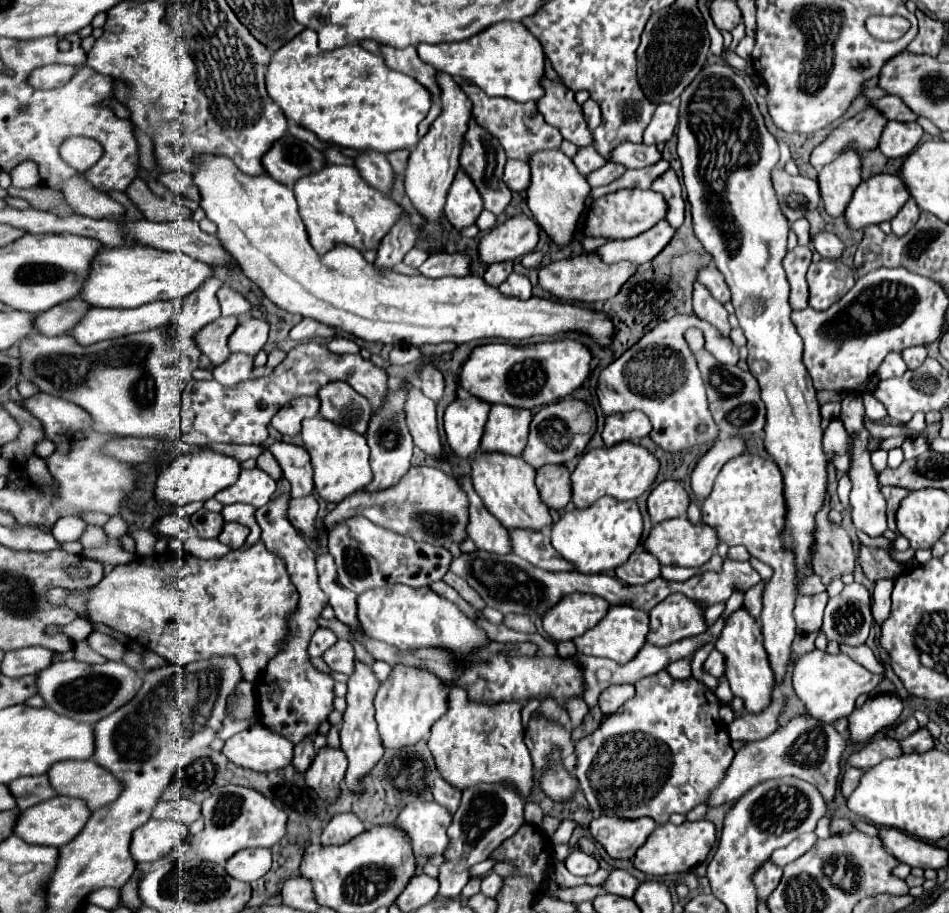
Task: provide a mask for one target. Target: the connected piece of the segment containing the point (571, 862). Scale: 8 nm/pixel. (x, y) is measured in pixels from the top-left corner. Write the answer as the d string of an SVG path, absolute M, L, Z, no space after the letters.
M573 850L569 854L569 858L565 860L565 866L575 876L589 876L589 874L597 872L599 862L593 856L589 856L589 854L581 852L581 850Z

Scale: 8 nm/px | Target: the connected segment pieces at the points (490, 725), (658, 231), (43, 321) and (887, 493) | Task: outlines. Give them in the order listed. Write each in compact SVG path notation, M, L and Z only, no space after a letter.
M451 686L449 688L449 712L441 716L431 728L429 736L429 750L435 758L439 774L459 790L467 786L475 786L481 782L509 782L513 784L525 798L531 792L533 786L533 762L529 756L529 750L523 742L523 724L521 724L521 704L519 702L497 702L497 704L485 704L469 700L467 690L463 686Z
M659 220L653 228L649 228L649 232L643 232L641 236L629 240L611 240L599 246L597 250L593 250L591 254L597 254L605 264L627 260L639 266L653 260L669 244L673 234L675 230L669 228L665 220Z
M73 298L57 304L55 308L49 308L47 312L41 312L35 320L35 326L45 336L63 336L69 332L69 328L77 326L77 320L81 320L81 316L85 316L89 308L91 306L85 304L85 300Z
M883 486L881 492L883 492L883 496L887 498L888 528L893 530L893 532L897 532L895 512L897 512L901 500L909 494L909 490L905 490L905 488L893 488L893 486Z

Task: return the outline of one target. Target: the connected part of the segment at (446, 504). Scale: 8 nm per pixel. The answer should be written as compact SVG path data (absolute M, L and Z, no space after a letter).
M413 466L397 484L393 484L393 488L385 488L383 492L357 490L353 492L353 496L341 500L341 504L337 504L335 510L327 514L323 526L331 528L345 518L361 514L371 522L385 526L397 534L411 536L417 542L449 546L459 544L467 538L467 506L467 496L453 476L447 476L433 466Z

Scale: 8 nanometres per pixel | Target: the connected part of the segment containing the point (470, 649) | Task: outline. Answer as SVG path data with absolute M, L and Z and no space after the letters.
M393 584L393 588L373 588L363 592L357 598L357 616L361 628L371 638L393 644L399 650L441 646L457 658L469 658L479 646L489 644L489 638L475 622L471 622L453 602L435 594L429 586L409 588Z

